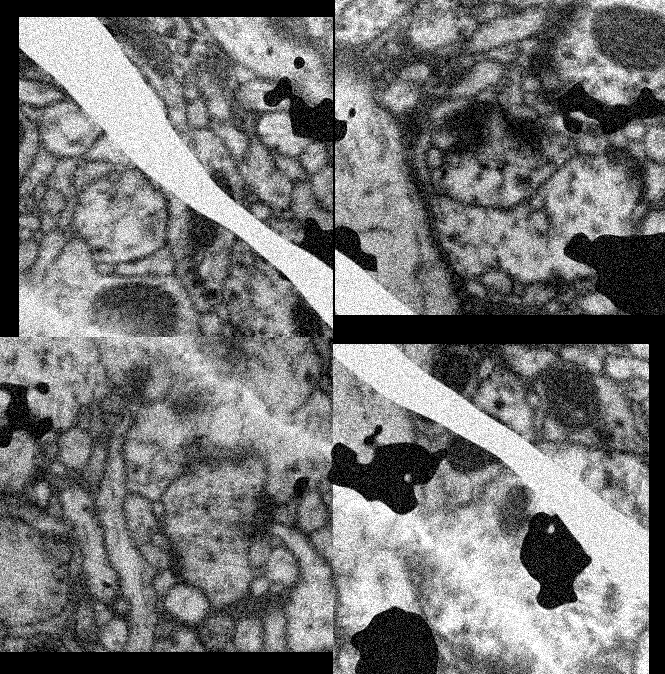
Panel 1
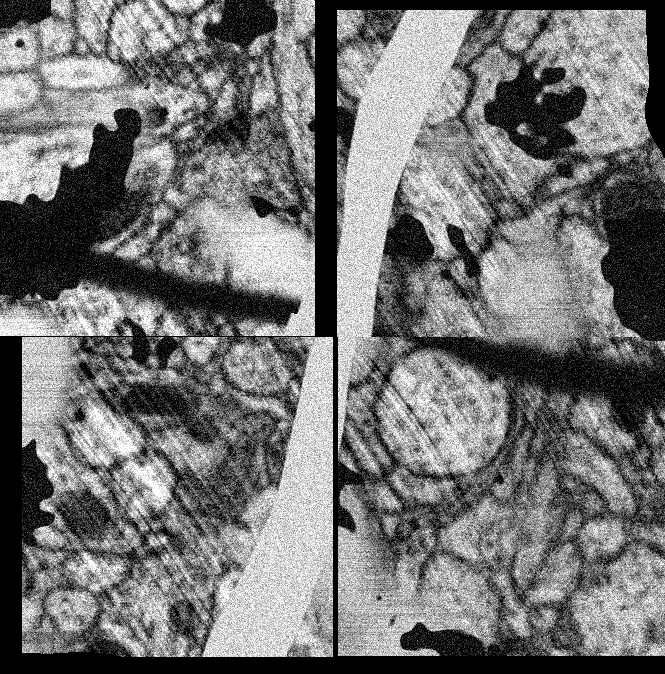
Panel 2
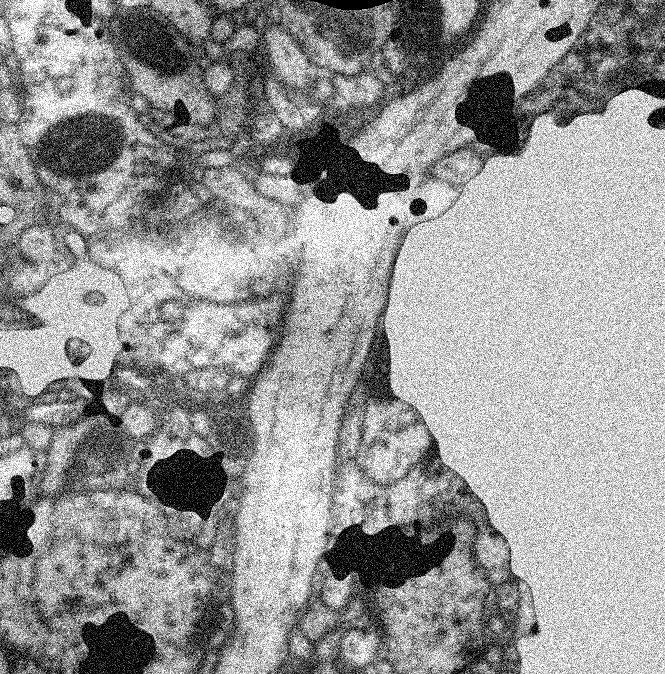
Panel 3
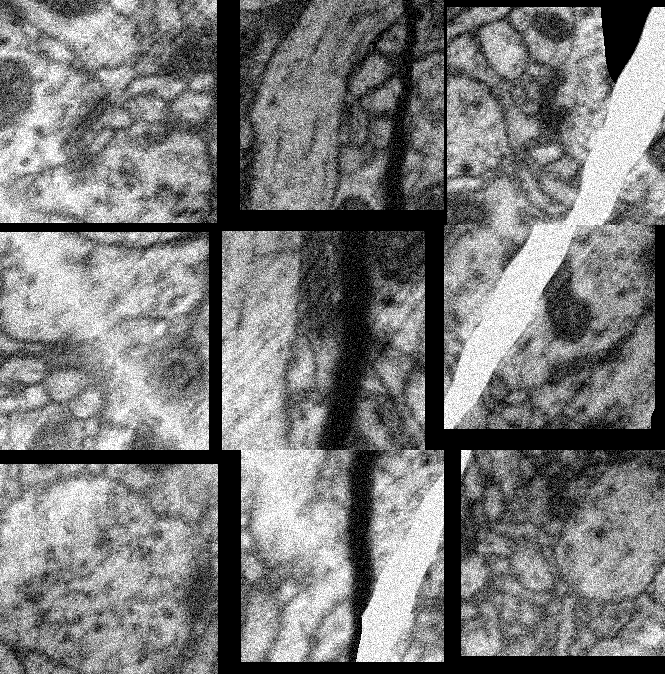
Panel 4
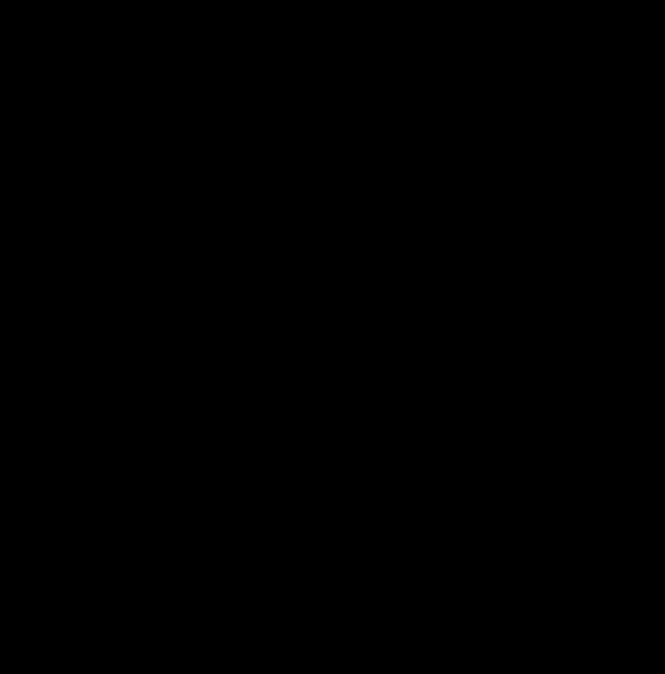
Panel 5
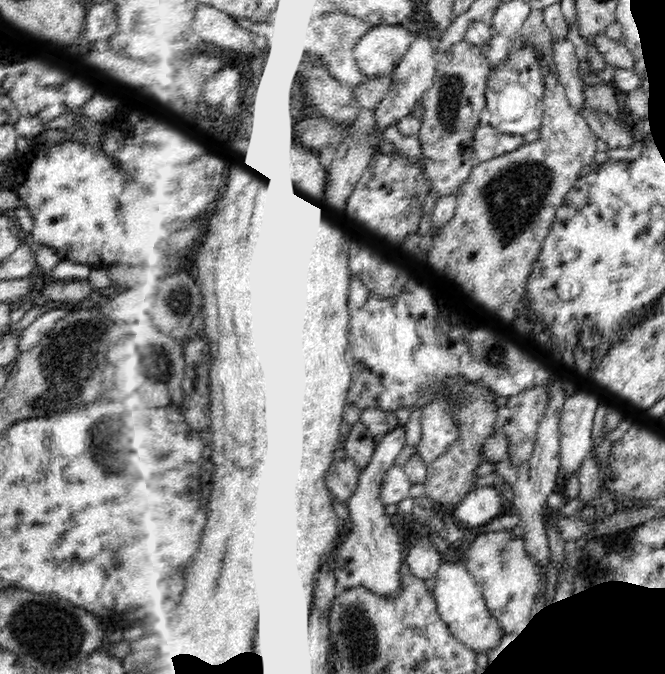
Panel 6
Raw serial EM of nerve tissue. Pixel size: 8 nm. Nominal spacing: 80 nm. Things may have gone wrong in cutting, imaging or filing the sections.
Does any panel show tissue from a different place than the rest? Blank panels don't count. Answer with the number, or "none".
2

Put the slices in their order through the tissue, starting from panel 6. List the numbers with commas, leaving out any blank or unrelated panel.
6, 1, 3, 4

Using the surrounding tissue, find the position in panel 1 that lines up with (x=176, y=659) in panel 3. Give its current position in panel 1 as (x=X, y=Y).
(x=455, y=609)

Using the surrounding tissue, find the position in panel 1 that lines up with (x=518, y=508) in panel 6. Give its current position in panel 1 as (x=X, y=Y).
(x=153, y=607)

